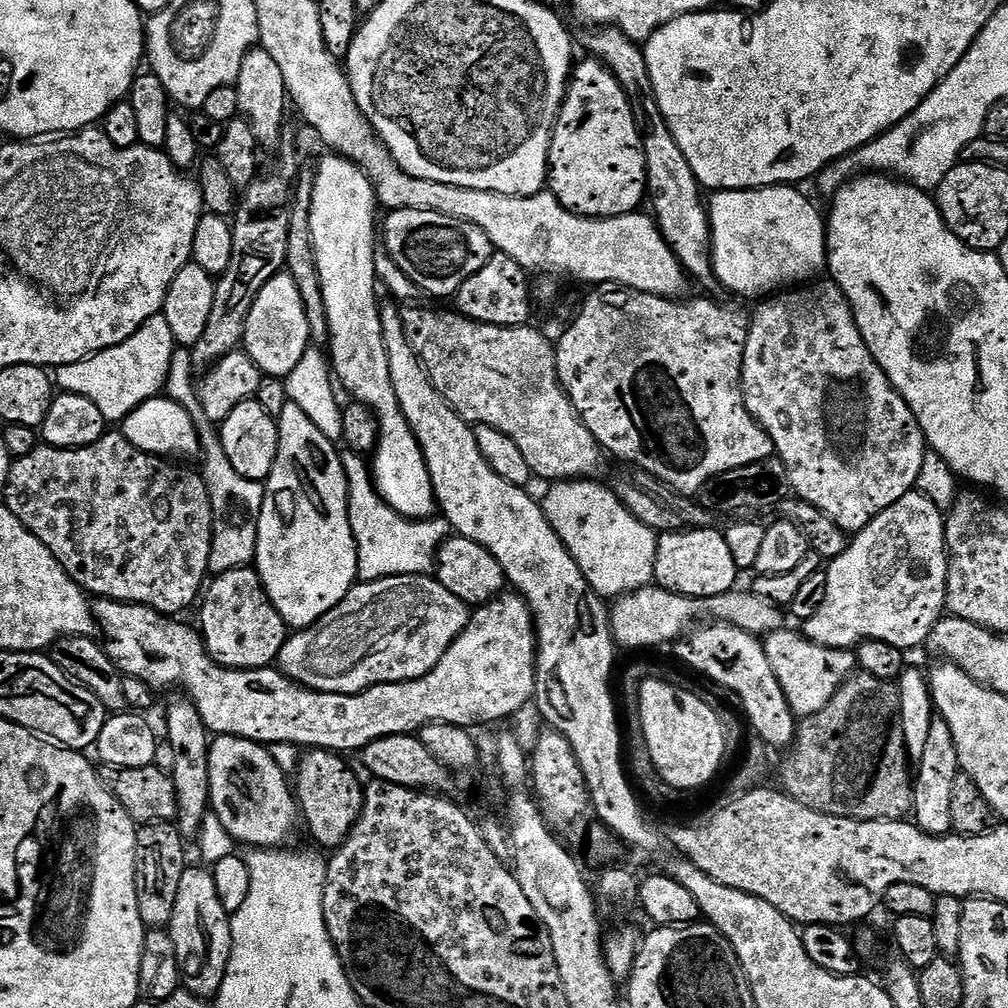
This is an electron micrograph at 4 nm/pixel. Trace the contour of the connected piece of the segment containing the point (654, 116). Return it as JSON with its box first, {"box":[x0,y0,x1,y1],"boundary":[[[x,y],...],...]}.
{"box":[584,26,718,294],"boundary":[[[611,26],[585,32],[588,32],[584,36],[584,44],[588,47],[587,55],[599,60],[612,71],[630,102],[634,122],[640,131],[642,150],[646,154],[646,200],[649,205],[652,203],[650,212],[656,227],[664,235],[664,241],[680,261],[680,267],[685,273],[708,291],[705,293],[712,294],[712,291],[717,291],[718,281],[716,272],[712,269],[712,229],[708,226],[706,200],[705,197],[700,197],[702,189],[694,170],[690,170],[690,162],[686,162],[682,146],[674,142],[674,134],[670,134],[670,126],[658,106],[654,82],[650,82],[650,70],[646,66],[644,49],[637,41]]]}

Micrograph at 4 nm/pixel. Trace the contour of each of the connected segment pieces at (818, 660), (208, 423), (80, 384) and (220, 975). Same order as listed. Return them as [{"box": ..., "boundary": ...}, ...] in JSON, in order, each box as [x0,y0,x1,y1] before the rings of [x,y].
[{"box":[763,630,857,717],"boundary":[[[777,630],[763,637],[766,658],[770,658],[770,666],[786,694],[786,702],[790,702],[796,717],[813,716],[834,698],[834,694],[857,671],[855,651],[847,648],[827,648],[815,644],[807,636],[796,632]]]},{"box":[197,418,266,576],"boundary":[[[202,418],[197,425],[200,452],[204,456],[202,475],[207,486],[212,512],[212,540],[208,568],[217,576],[232,569],[249,567],[256,557],[257,524],[261,516],[262,502],[266,499],[266,488],[261,481],[242,478],[225,455],[219,431],[210,419]]]},{"box":[54,314,177,422],"boundary":[[[162,314],[151,316],[133,336],[126,338],[126,342],[55,369],[54,384],[61,393],[90,398],[90,402],[102,410],[105,421],[122,422],[143,400],[161,395],[177,349],[170,326],[166,326],[166,318]]]},{"box":[166,867,232,1001],"boundary":[[[185,867],[182,879],[178,882],[178,899],[174,902],[172,922],[166,930],[174,942],[183,991],[211,1001],[220,993],[228,969],[232,922],[229,912],[224,909],[222,902],[218,902],[218,890],[207,867]]]}]

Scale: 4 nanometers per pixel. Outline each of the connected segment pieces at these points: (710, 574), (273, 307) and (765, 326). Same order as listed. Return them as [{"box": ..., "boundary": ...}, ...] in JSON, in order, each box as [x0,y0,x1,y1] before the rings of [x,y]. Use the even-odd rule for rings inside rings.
[{"box":[654,527,738,600],"boundary":[[[689,527],[688,532],[665,532],[656,541],[654,580],[659,587],[679,596],[691,596],[693,600],[708,600],[712,596],[725,596],[737,587],[738,569],[730,558],[730,546],[726,546],[723,531],[711,528]]]},{"box":[243,274,310,378],"boundary":[[[286,274],[275,276],[258,294],[250,314],[246,318],[243,351],[260,367],[268,378],[287,378],[290,370],[298,366],[302,354],[310,346],[310,326],[304,317],[302,298],[298,298],[298,288],[294,280]]]},{"box":[740,278,926,534],"boundary":[[[824,278],[819,282],[797,287],[795,290],[785,290],[775,296],[761,299],[757,304],[760,305],[757,306],[756,313],[751,313],[750,323],[742,341],[744,361],[742,362],[740,384],[744,388],[746,410],[764,427],[766,434],[772,439],[775,455],[784,463],[788,471],[791,491],[799,499],[810,502],[810,506],[822,510],[822,514],[829,516],[838,525],[841,532],[845,534],[860,532],[878,514],[882,514],[882,510],[894,506],[894,502],[898,502],[898,498],[902,498],[907,492],[916,488],[916,479],[926,455],[926,441],[922,430],[908,403],[900,397],[896,387],[889,382],[888,375],[881,370],[878,362],[870,354],[870,350],[858,330],[856,319],[852,316],[852,308],[848,305],[847,298],[842,294],[840,287],[832,283],[831,279]]]}]

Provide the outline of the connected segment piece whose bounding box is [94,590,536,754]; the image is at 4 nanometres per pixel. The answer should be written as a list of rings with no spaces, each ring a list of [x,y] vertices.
[[[512,590],[505,591],[488,604],[479,605],[469,615],[468,624],[465,626],[464,632],[458,634],[458,638],[446,650],[446,654],[442,654],[442,658],[438,662],[438,666],[434,666],[434,670],[430,670],[425,676],[417,680],[403,680],[397,684],[379,684],[353,696],[326,694],[325,692],[315,692],[309,688],[303,688],[300,684],[293,684],[283,672],[272,666],[255,670],[246,668],[221,668],[219,664],[212,661],[212,655],[204,647],[203,639],[195,627],[187,628],[186,625],[179,624],[179,619],[166,616],[162,612],[155,612],[153,608],[147,608],[141,604],[123,604],[121,600],[105,600],[100,598],[95,601],[94,615],[99,631],[101,633],[104,631],[104,636],[108,639],[108,644],[106,643],[108,657],[116,663],[117,668],[120,669],[124,676],[138,678],[152,690],[157,690],[156,688],[172,688],[175,684],[181,684],[188,691],[185,692],[187,699],[191,700],[193,706],[198,710],[198,714],[202,718],[202,722],[208,727],[209,733],[215,734],[216,736],[237,736],[243,740],[252,740],[255,744],[265,746],[295,744],[304,750],[323,750],[337,754],[349,754],[348,752],[359,753],[367,744],[374,742],[378,738],[416,734],[428,724],[452,724],[455,728],[467,728],[469,730],[475,729],[475,724],[496,724],[499,720],[504,720],[507,716],[512,716],[515,712],[522,711],[527,704],[529,707],[533,703],[536,695],[536,630],[532,618],[532,611],[528,608],[527,602]]]

